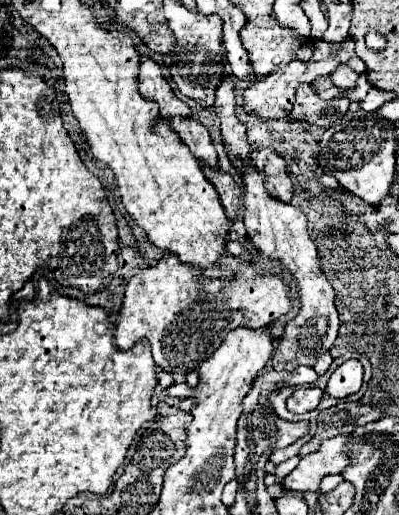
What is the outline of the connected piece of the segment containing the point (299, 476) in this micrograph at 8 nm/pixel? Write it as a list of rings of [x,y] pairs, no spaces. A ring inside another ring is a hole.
[[[335,436],[321,444],[321,448],[313,454],[307,454],[299,460],[297,468],[285,478],[287,488],[293,490],[319,490],[319,482],[327,474],[339,474],[345,464],[349,464],[345,456],[345,444],[349,436]]]

